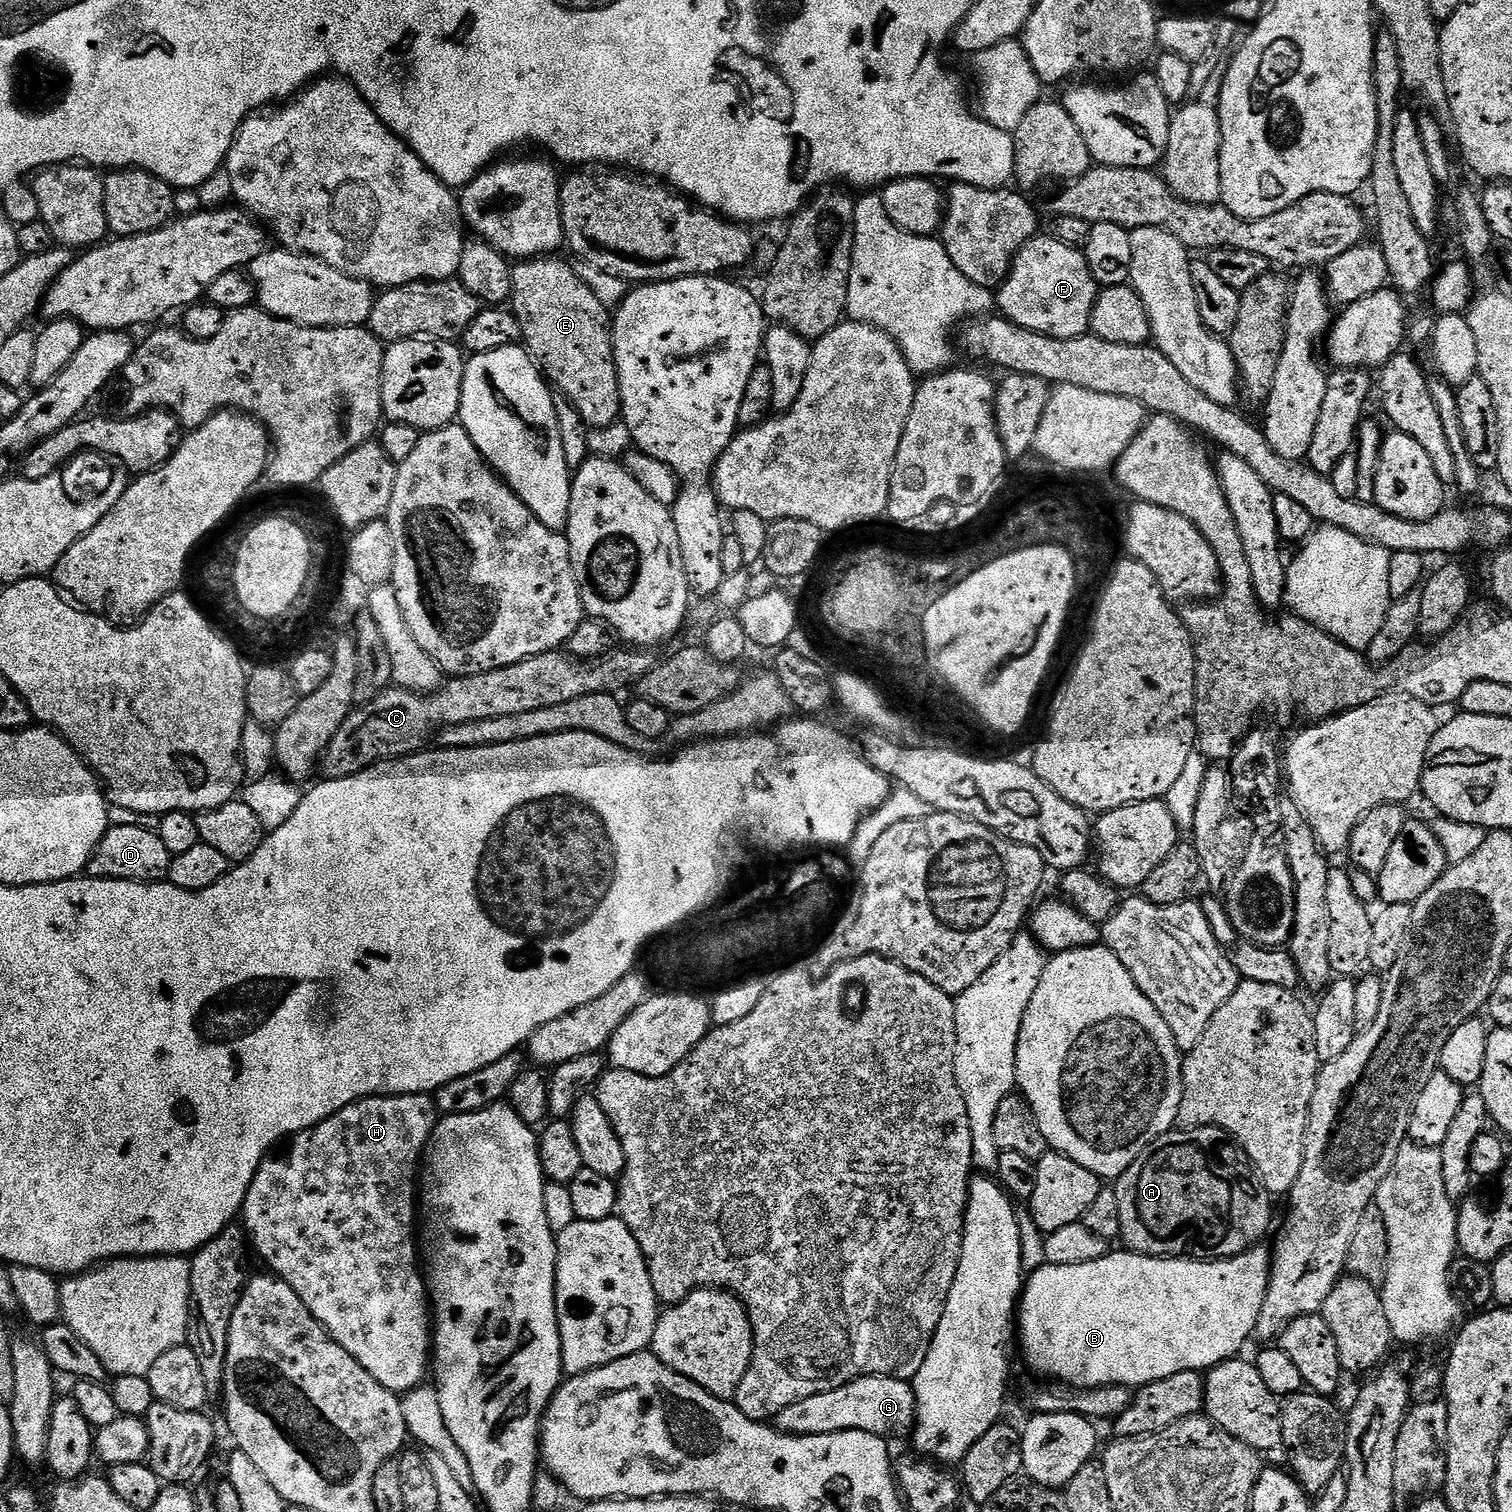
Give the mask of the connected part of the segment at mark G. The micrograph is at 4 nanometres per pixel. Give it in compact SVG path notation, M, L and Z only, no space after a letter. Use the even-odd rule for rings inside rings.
M860 1376L838 1390L830 1390L826 1394L814 1394L814 1398L802 1398L802 1402L794 1402L794 1406L786 1406L786 1410L782 1410L774 1418L775 1427L790 1436L821 1436L846 1430L862 1430L885 1438L907 1437L915 1423L916 1399L911 1383L889 1376Z

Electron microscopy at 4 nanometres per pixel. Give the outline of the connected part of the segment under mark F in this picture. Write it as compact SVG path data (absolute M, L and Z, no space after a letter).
M1037 234L1025 242L1013 258L1012 268L1009 269L1007 278L995 293L994 304L999 315L1011 324L1017 324L1026 330L1041 332L1050 338L1065 340L1089 335L1090 314L1094 310L1097 291L1096 279L1090 274L1090 268L1081 249L1062 246L1062 242L1058 242L1050 234L1044 234L1044 236Z

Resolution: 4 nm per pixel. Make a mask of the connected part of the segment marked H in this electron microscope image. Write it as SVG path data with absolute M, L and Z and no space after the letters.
M428 1094L367 1096L364 1100L355 1100L313 1128L288 1137L283 1147L265 1156L256 1171L254 1182L250 1182L242 1209L242 1227L254 1252L256 1248L257 1254L273 1268L269 1269L287 1282L294 1294L302 1298L302 1302L306 1302L310 1314L314 1314L316 1321L332 1335L338 1346L342 1346L342 1350L346 1350L346 1354L353 1356L364 1367L370 1378L397 1394L421 1387L425 1383L424 1375L430 1372L430 1300L426 1295L426 1280L418 1263L418 1173L428 1139L436 1129L437 1119L436 1101Z

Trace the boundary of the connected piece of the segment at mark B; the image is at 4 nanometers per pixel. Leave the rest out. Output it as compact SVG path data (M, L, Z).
M1264 1246L1249 1248L1248 1251L1232 1256L1228 1260L1193 1260L1191 1258L1161 1258L1158 1256L1141 1256L1131 1250L1123 1250L1124 1252L1109 1251L1108 1255L1098 1258L1094 1262L1082 1262L1082 1266L1054 1266L1050 1263L1045 1263L1039 1270L1031 1273L1025 1279L1022 1285L1022 1291L1018 1301L1018 1344L1024 1347L1024 1356L1028 1359L1028 1364L1036 1372L1041 1372L1044 1376L1049 1376L1049 1381L1059 1382L1061 1385L1067 1385L1073 1389L1089 1389L1089 1388L1106 1388L1109 1386L1119 1386L1129 1390L1143 1388L1145 1384L1161 1380L1162 1378L1170 1378L1170 1374L1178 1374L1179 1372L1198 1372L1203 1373L1205 1370L1213 1368L1215 1364L1221 1364L1224 1360L1231 1360L1239 1357L1240 1352L1244 1348L1244 1343L1249 1339L1253 1339L1256 1331L1256 1323L1258 1322L1258 1314L1262 1310L1262 1302L1266 1298L1266 1290L1268 1289L1268 1274L1272 1270L1272 1261L1270 1259L1269 1249Z

